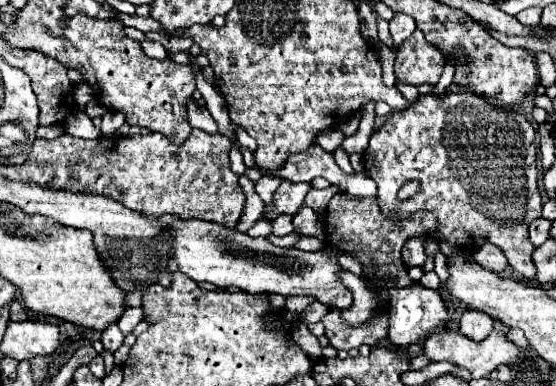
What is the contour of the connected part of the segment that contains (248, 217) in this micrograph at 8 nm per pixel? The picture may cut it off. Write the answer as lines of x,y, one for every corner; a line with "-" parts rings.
240,177
240,187
246,193
246,207
242,213
242,221
236,225
236,229
240,231
248,231
264,213
264,201
258,197
258,193
254,191
254,183
248,177

